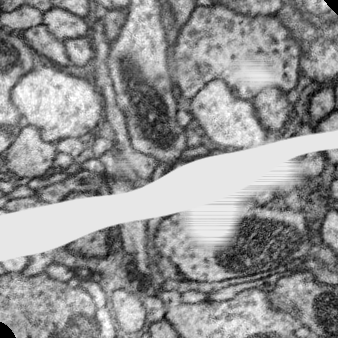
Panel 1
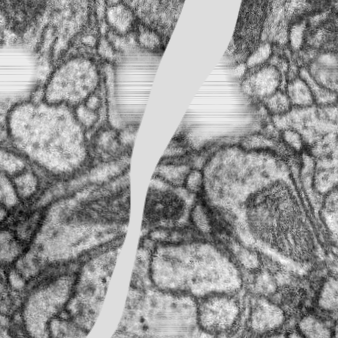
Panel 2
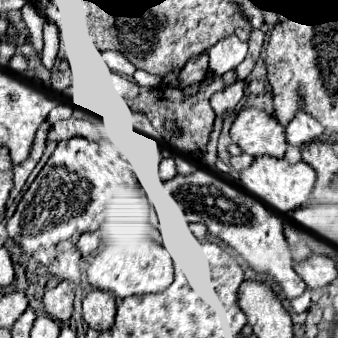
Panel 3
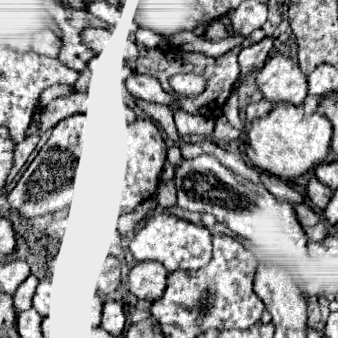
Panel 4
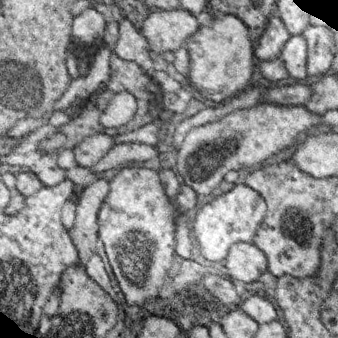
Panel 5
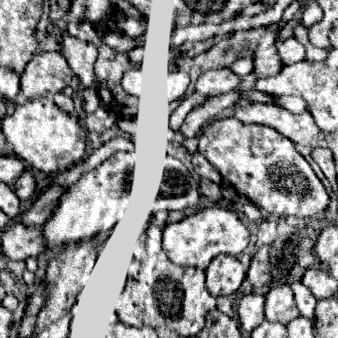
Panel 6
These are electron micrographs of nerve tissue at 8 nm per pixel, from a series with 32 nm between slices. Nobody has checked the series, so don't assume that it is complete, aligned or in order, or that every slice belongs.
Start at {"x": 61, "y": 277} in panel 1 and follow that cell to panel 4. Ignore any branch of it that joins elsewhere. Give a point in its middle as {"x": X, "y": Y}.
{"x": 220, "y": 29}

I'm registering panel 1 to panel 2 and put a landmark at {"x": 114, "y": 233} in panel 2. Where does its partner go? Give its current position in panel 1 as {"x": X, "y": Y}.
{"x": 167, "y": 89}

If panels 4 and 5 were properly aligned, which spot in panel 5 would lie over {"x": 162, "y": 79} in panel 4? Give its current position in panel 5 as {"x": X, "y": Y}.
{"x": 98, "y": 128}

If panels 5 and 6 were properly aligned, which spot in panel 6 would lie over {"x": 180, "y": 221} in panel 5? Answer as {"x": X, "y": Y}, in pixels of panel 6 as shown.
{"x": 234, "y": 198}

